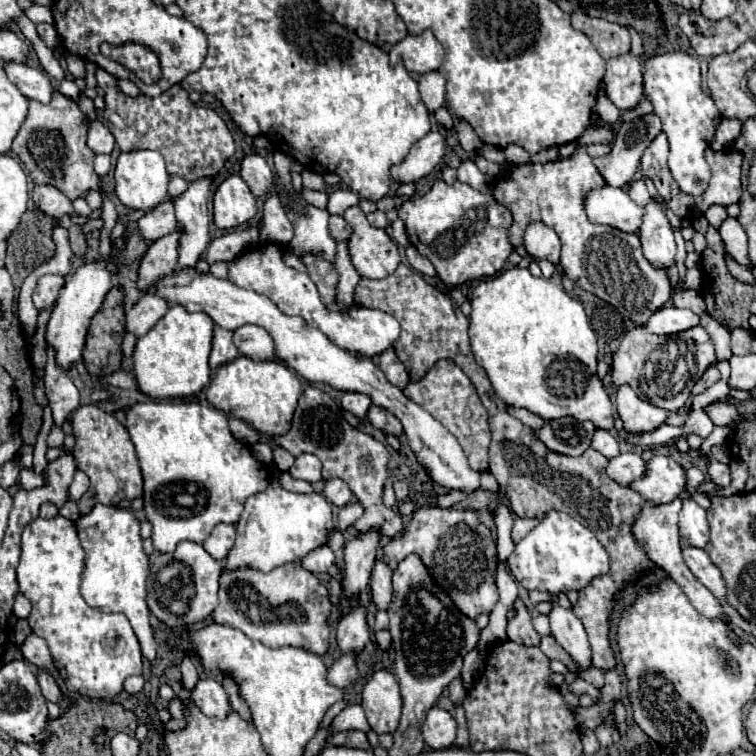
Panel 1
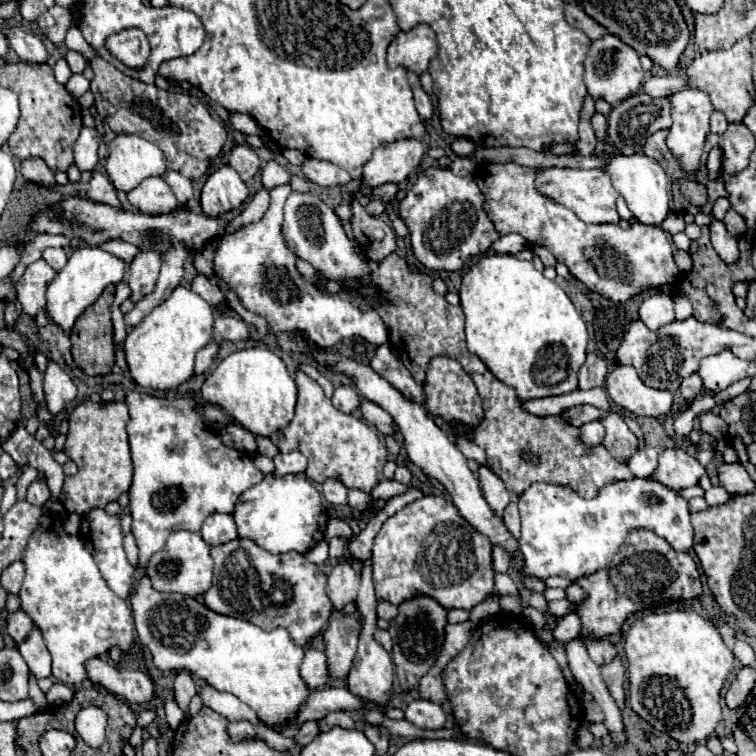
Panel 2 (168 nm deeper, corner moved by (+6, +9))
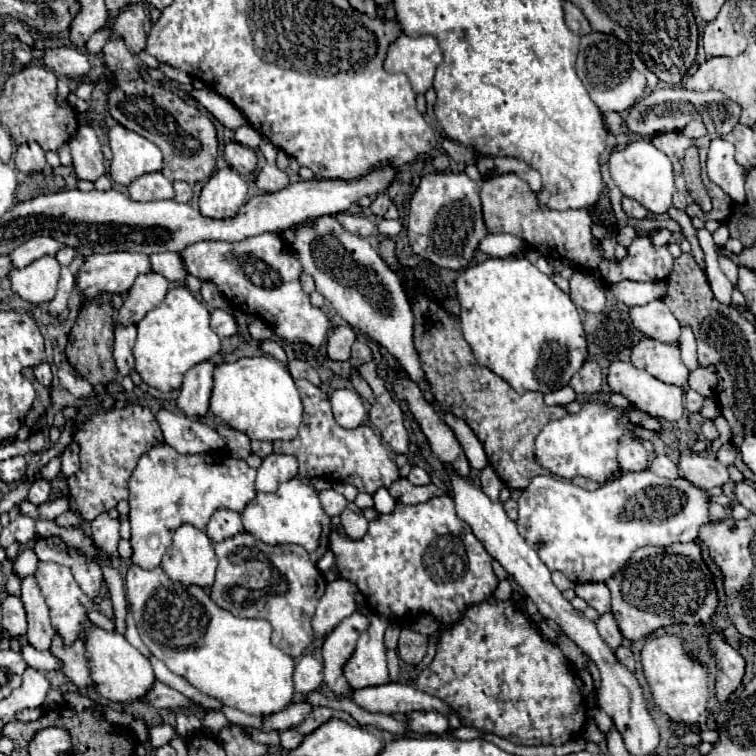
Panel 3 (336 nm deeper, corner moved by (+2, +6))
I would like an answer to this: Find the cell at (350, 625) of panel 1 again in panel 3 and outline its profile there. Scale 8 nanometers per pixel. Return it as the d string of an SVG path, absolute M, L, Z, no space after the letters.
M354 612L346 620L342 620L324 640L322 656L324 656L324 684L336 696L348 696L350 686L344 678L342 666L352 656L358 636L368 628L370 616L362 612Z

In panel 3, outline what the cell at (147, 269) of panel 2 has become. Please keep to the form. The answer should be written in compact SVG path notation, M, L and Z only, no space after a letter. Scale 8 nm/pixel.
M156 272L136 278L132 290L126 294L118 310L116 324L138 324L152 308L156 308L168 292L168 280Z

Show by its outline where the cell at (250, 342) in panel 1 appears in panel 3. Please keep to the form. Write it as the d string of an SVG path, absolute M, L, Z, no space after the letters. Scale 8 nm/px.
M220 308L212 310L210 328L212 328L220 338L224 338L224 336L234 336L234 334L238 332L236 320L234 320L228 312L224 312L224 310L220 310Z

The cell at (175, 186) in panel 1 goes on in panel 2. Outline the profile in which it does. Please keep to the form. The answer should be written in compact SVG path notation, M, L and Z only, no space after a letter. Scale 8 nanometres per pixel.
M166 171L164 173L164 181L170 185L170 189L174 191L174 195L178 197L178 201L188 201L192 197L192 183L188 177L176 173L176 171Z

